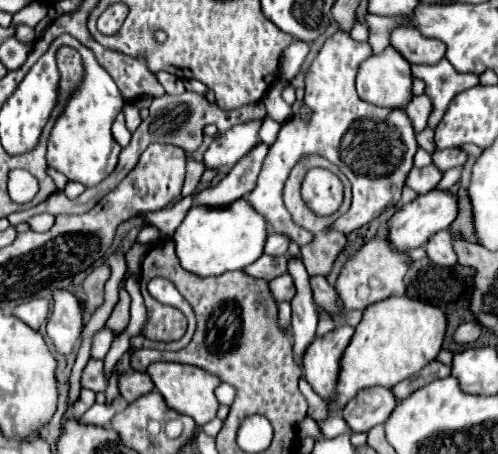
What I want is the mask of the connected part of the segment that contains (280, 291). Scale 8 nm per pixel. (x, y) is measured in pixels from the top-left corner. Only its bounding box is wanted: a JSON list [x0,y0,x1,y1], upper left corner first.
[268,274,296,302]

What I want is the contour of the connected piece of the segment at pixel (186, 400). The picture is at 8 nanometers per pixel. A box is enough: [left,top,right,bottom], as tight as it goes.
[146,362,220,426]

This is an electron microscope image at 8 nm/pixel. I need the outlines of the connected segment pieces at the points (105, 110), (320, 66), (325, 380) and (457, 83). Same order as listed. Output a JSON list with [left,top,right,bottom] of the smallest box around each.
[[46,66,124,186],[248,32,418,246],[302,324,354,400],[412,60,478,128]]

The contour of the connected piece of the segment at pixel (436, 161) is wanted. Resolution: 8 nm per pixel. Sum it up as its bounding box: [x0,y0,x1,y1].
[432,148,466,172]

